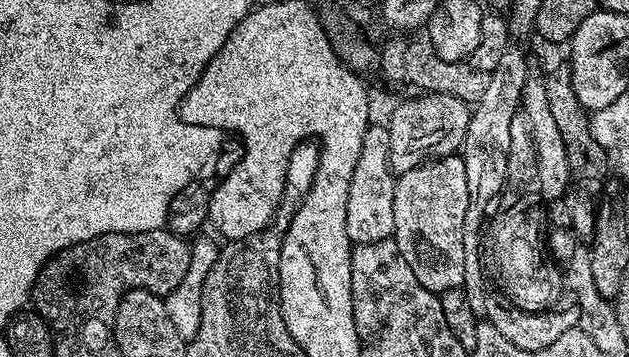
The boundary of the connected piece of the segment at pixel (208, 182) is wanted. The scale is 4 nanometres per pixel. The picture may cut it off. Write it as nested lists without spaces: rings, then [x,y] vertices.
[[[199,174],[197,176],[188,176],[186,181],[183,181],[179,185],[179,190],[174,190],[171,193],[170,198],[167,198],[167,210],[163,210],[163,222],[159,222],[159,226],[147,226],[147,230],[99,230],[99,234],[91,234],[91,238],[75,238],[74,240],[65,240],[62,244],[58,245],[57,248],[53,248],[51,253],[46,253],[42,257],[42,262],[38,262],[34,269],[35,278],[30,279],[30,284],[36,289],[39,286],[39,278],[43,277],[43,270],[47,270],[47,266],[51,266],[51,262],[55,262],[55,258],[63,258],[63,254],[71,254],[71,250],[79,250],[79,246],[87,246],[87,242],[99,242],[99,238],[139,238],[139,234],[171,234],[171,238],[175,238],[175,242],[183,242],[183,250],[187,250],[187,270],[183,270],[183,278],[179,278],[179,282],[175,282],[175,286],[171,286],[171,290],[151,290],[151,286],[127,286],[127,290],[123,290],[123,294],[119,294],[119,298],[115,298],[115,310],[111,310],[111,322],[107,322],[107,330],[111,330],[111,333],[115,336],[119,326],[119,312],[122,309],[123,302],[126,302],[126,298],[130,297],[133,293],[144,293],[149,294],[152,298],[155,298],[161,306],[163,306],[164,314],[171,315],[169,310],[169,302],[173,296],[177,296],[177,292],[181,290],[183,282],[189,278],[189,272],[191,272],[191,266],[193,266],[193,258],[195,258],[195,248],[201,244],[201,242],[207,242],[213,238],[213,227],[211,225],[211,217],[209,212],[203,214],[202,222],[199,222],[195,226],[194,230],[189,231],[177,231],[171,224],[171,215],[173,215],[172,206],[175,205],[176,198],[179,195],[183,195],[184,191],[190,190],[191,187],[202,190],[203,197],[209,202],[214,200],[219,194],[221,189],[221,177],[216,176],[210,178],[205,174]]]

